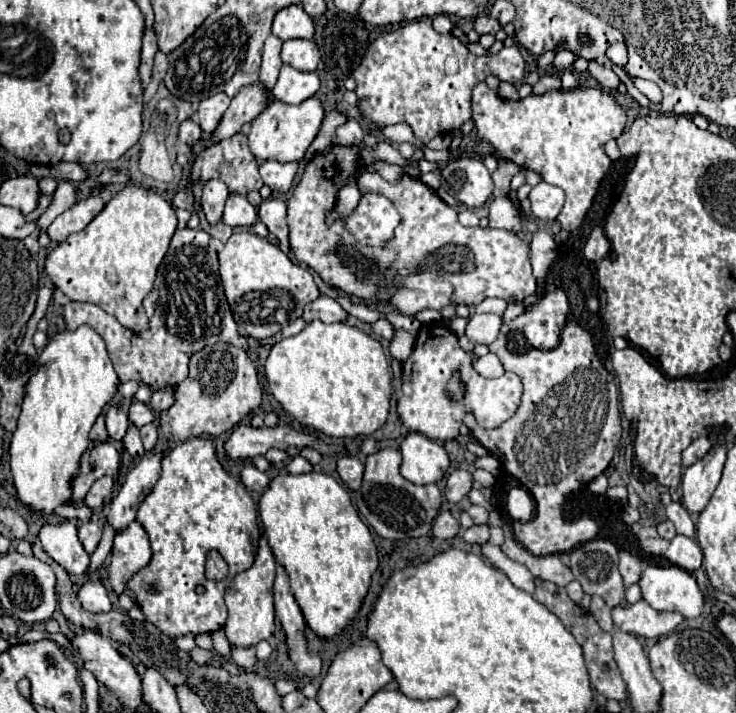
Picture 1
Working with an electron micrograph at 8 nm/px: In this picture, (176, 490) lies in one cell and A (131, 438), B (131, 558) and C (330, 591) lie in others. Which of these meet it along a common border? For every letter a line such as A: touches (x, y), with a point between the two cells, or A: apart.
A: apart
B: touches (150, 550)
C: touches (256, 505)

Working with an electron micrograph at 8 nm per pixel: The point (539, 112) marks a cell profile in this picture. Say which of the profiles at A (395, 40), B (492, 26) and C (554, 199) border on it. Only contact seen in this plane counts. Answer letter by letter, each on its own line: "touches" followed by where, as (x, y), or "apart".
A: touches (471, 98)
B: apart
C: touches (562, 190)

